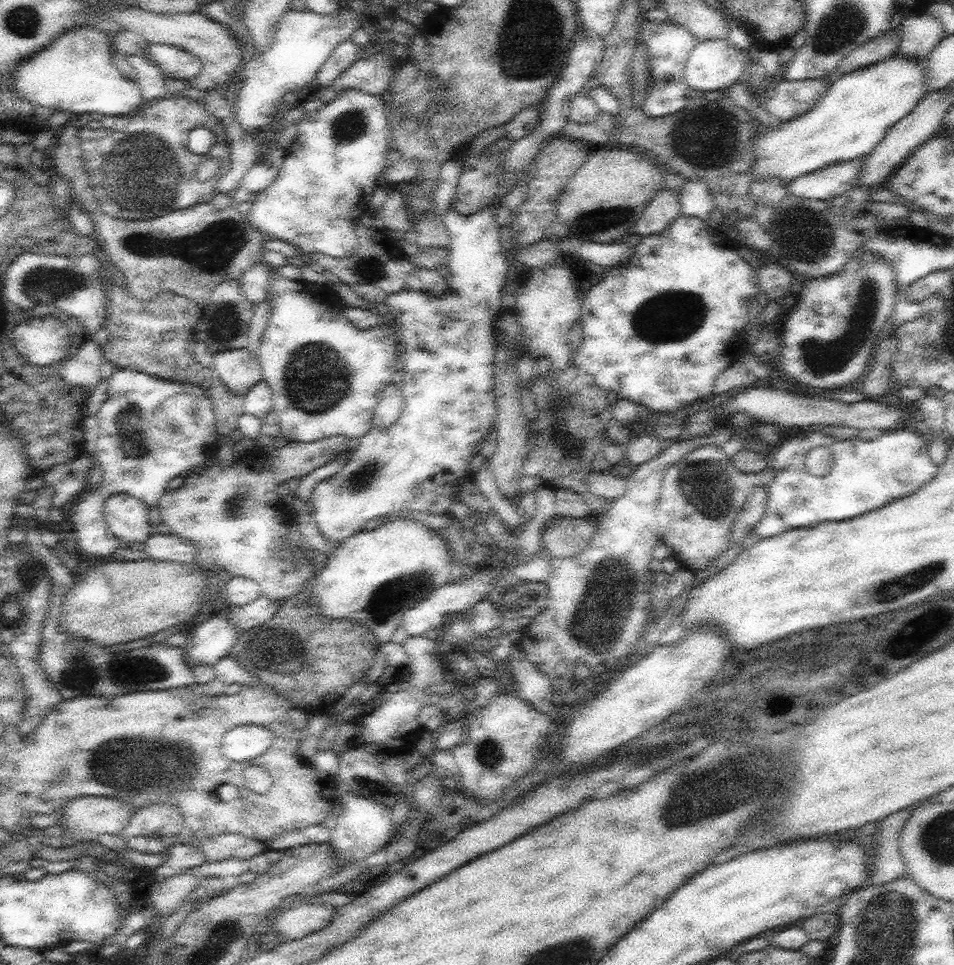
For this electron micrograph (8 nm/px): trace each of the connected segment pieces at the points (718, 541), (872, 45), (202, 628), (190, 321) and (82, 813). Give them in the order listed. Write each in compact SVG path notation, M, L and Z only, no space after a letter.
M716 444L697 448L670 466L662 478L657 520L662 534L661 540L672 547L671 556L679 562L680 568L695 572L704 570L711 566L720 554L724 554L731 546L733 524L745 502L756 487L770 487L774 478L775 473L771 470L771 465L762 473L743 473L734 466L733 460L724 453L722 446Z
M896 27L882 33L862 46L855 48L842 62L826 76L832 82L852 73L853 70L886 60L900 48L901 30Z
M220 611L209 620L196 625L191 633L186 649L188 659L193 664L212 665L230 655L241 630L233 623L226 611Z
M108 283L107 291L107 317L104 329L109 333L108 342L102 346L106 360L110 360L116 370L126 368L151 374L156 378L169 379L172 382L192 382L202 387L209 394L213 402L216 415L216 428L222 441L228 440L230 433L235 430L237 420L244 413L244 396L232 394L227 386L219 380L219 376L212 369L204 368L194 358L196 340L195 328L204 314L204 307L198 302L192 302L181 294L175 292L159 292L156 298L143 300L136 298L127 288L122 288L114 283Z
M83 796L71 800L63 809L63 815L58 822L58 826L65 830L66 843L73 844L79 842L96 841L102 834L120 834L130 820L134 818L136 809L129 802L124 802L120 798L110 798L104 796Z

